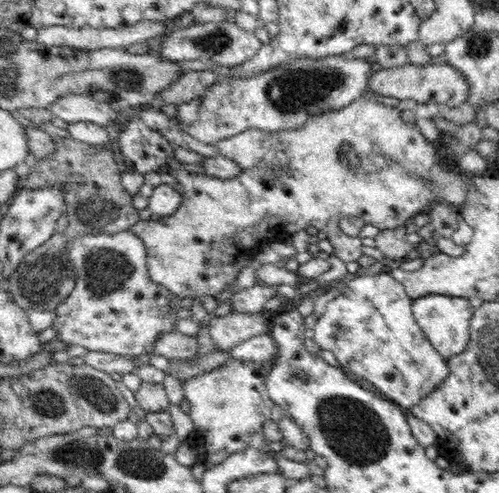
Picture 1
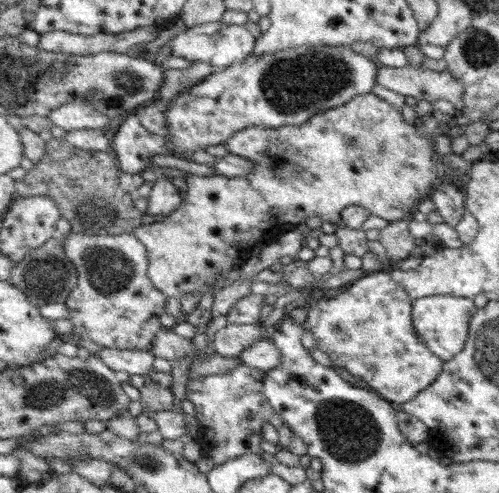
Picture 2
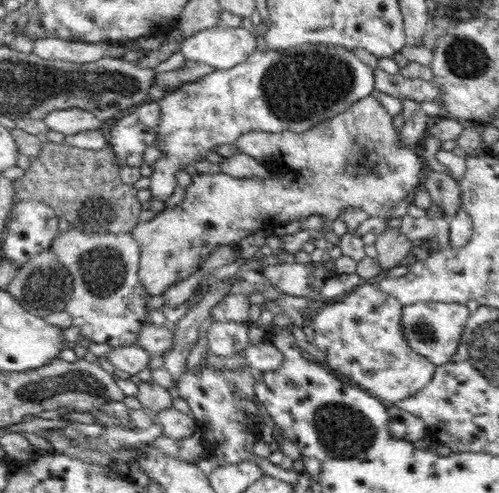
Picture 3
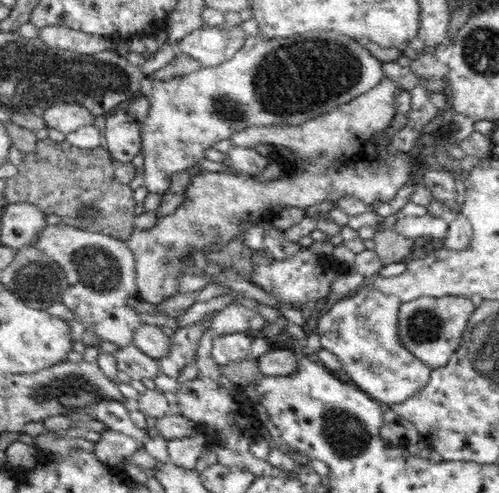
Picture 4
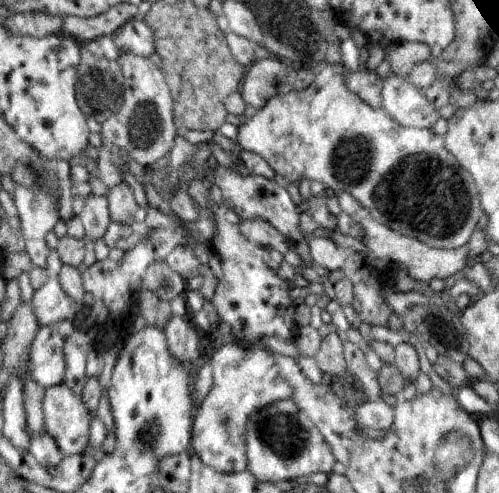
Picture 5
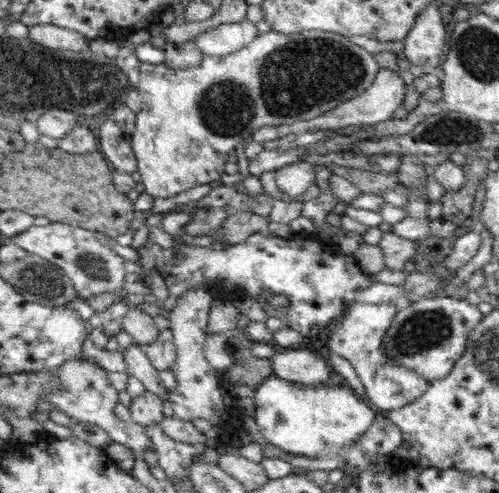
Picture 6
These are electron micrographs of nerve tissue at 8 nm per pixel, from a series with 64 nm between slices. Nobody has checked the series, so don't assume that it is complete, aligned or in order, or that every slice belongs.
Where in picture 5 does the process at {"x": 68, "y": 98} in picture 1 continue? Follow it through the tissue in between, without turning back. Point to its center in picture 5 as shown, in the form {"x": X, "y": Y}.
{"x": 241, "y": 23}

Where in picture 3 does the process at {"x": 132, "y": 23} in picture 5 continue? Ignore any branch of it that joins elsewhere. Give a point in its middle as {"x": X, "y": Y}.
{"x": 32, "y": 227}

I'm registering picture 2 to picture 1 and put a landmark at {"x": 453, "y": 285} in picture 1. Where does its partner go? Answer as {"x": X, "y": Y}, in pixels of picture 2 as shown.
{"x": 459, "y": 283}

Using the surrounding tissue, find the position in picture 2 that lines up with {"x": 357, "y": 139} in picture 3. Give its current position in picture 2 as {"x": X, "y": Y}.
{"x": 358, "y": 134}

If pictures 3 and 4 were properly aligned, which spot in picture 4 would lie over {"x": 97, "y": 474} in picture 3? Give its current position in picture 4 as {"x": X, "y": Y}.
{"x": 103, "y": 483}

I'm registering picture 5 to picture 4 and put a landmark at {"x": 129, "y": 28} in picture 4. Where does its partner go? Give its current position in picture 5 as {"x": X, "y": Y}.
{"x": 361, "y": 21}

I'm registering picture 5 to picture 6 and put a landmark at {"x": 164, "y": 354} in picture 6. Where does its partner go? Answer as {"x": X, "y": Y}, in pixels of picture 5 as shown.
{"x": 118, "y": 235}

